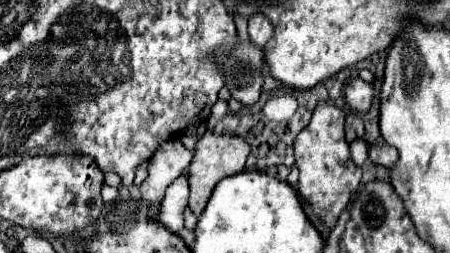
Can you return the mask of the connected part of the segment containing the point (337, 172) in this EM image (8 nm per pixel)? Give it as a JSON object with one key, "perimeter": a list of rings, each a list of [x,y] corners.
{"perimeter":[[[322,101],[316,105],[310,123],[298,133],[294,141],[296,167],[300,171],[298,193],[308,203],[312,213],[320,219],[322,225],[334,227],[340,213],[350,201],[352,193],[360,187],[362,169],[350,159],[350,145],[344,137],[344,111],[334,103]]]}

